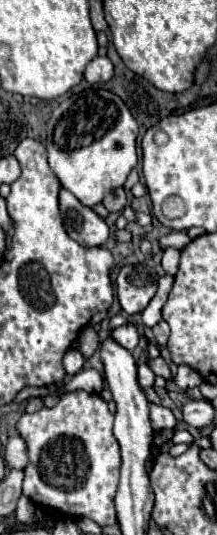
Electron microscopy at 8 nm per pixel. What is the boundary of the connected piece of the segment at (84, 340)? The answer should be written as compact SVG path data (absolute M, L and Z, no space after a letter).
M88 329L86 333L82 331L80 343L82 343L82 347L80 347L82 357L84 357L84 359L90 359L90 357L94 355L94 351L98 349L98 335L96 335L92 329Z

